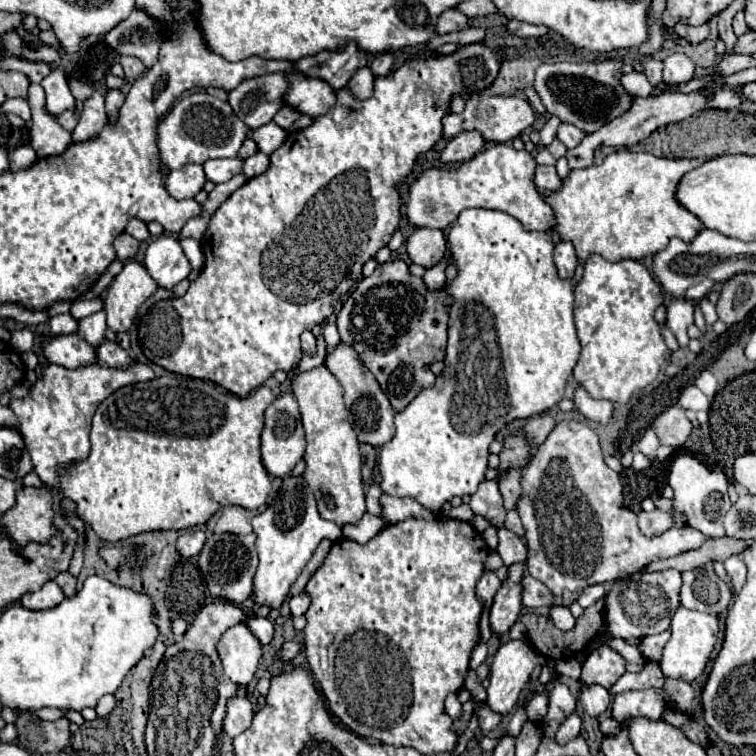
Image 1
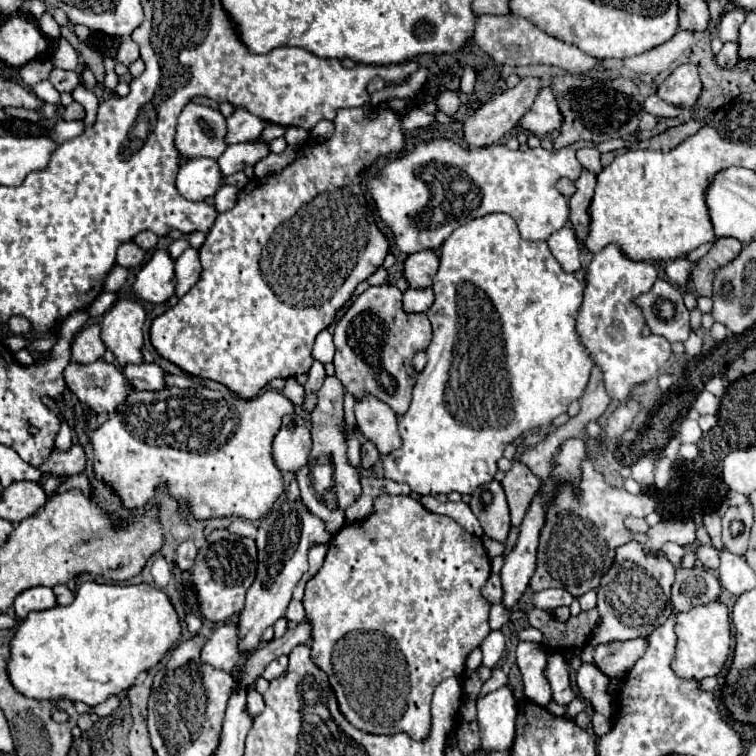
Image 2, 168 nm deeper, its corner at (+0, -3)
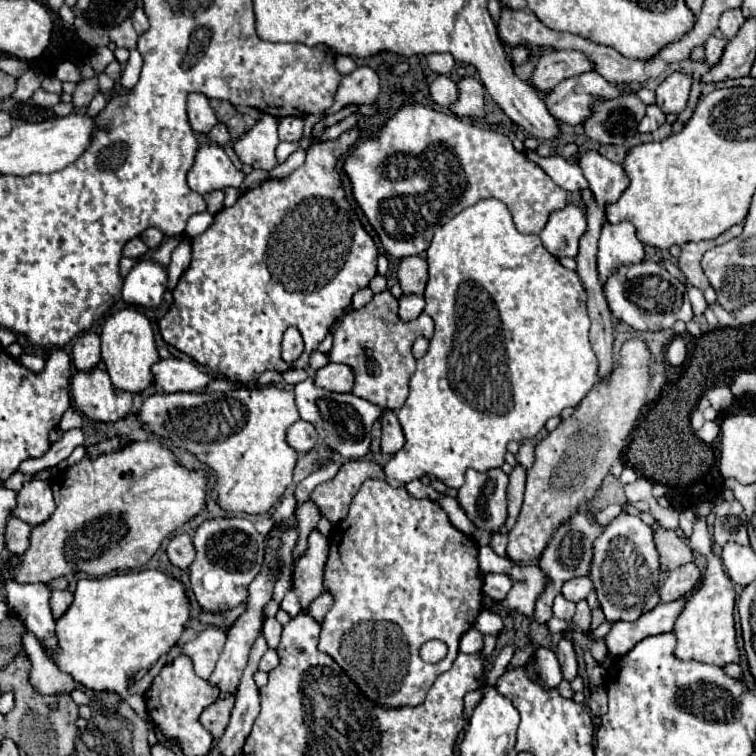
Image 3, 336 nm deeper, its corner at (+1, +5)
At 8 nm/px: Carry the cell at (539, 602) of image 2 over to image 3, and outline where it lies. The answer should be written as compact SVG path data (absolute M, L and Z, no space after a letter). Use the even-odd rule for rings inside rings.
M576 577L576 579L570 579L564 583L562 587L562 595L570 601L580 601L580 599L586 599L588 593L594 589L590 577Z

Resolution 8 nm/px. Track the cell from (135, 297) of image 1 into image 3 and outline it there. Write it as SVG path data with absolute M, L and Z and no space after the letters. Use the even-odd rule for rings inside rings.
M128 307L112 315L102 327L100 341L102 341L102 361L112 379L112 387L116 391L136 395L152 385L154 381L152 365L160 361L160 357L154 345L154 333L152 333L150 321L140 311Z

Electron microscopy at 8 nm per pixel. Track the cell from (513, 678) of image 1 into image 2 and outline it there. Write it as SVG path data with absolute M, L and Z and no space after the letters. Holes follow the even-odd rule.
M509 685L477 699L477 723L485 751L505 751L513 745L517 701Z

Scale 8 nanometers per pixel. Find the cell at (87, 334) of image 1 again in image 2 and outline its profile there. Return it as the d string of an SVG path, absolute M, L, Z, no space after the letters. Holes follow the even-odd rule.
M91 323L83 327L71 343L71 359L77 363L91 363L101 359L105 353L105 343L101 341L101 325Z

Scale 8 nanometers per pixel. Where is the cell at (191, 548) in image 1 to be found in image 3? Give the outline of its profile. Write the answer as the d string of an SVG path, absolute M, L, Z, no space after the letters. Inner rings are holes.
M180 533L180 535L172 537L166 547L166 555L172 561L172 565L176 565L180 569L188 569L196 557L192 537L188 533Z

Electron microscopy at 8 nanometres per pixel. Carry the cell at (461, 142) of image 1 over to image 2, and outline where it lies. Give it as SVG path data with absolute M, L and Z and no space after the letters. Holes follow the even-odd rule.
M527 77L527 79L521 79L517 87L507 89L507 91L495 95L493 99L489 99L479 109L475 109L469 117L463 119L463 141L469 147L487 147L487 145L497 143L503 135L507 135L517 125L519 117L533 105L537 93L539 93L537 79Z

